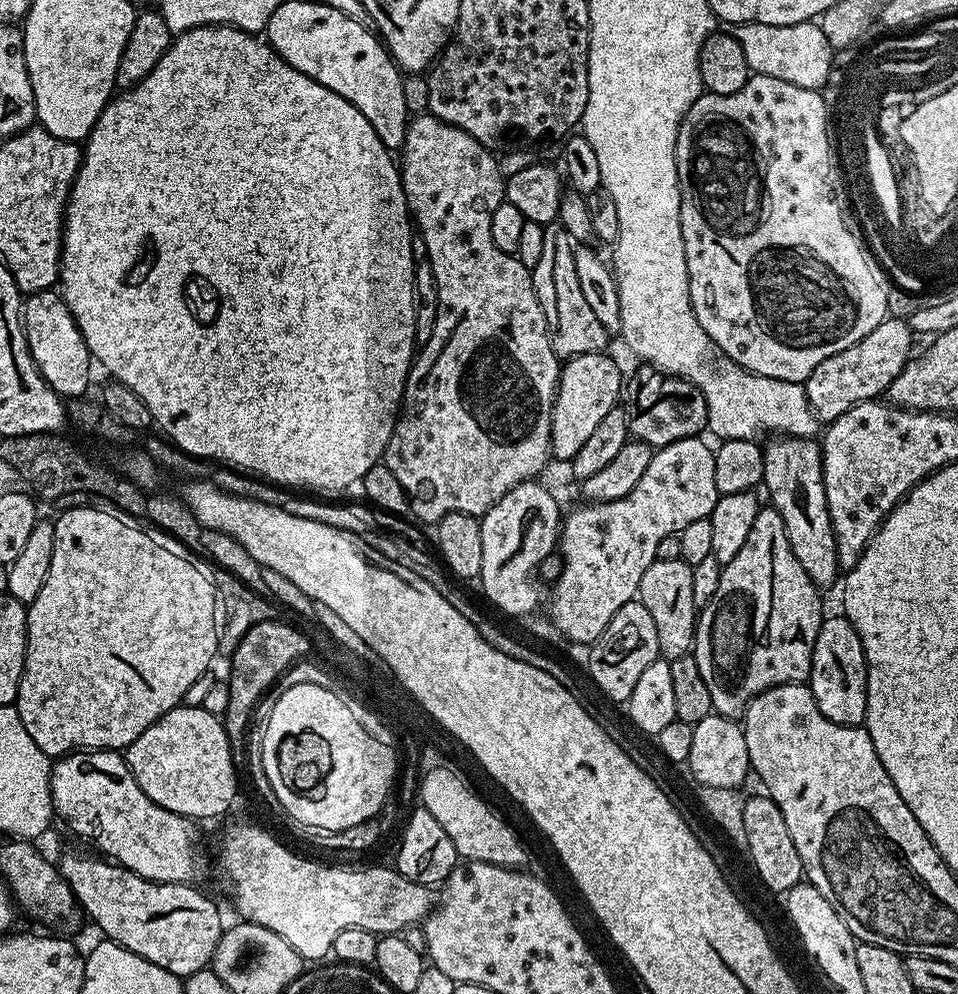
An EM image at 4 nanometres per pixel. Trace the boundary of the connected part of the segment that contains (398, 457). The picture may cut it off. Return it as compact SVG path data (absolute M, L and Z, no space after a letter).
M423 114L411 121L404 131L404 164L399 165L400 181L404 183L404 193L408 199L408 210L415 227L418 229L419 239L426 246L426 262L434 270L434 282L436 283L436 321L430 334L430 342L426 342L417 351L412 369L408 372L408 381L404 387L404 399L401 403L396 418L396 425L390 434L390 442L384 451L382 462L402 482L402 486L408 495L408 506L411 515L416 515L420 520L435 522L451 512L470 514L477 518L483 516L502 494L506 494L514 486L518 486L524 480L539 477L539 472L550 461L552 443L550 442L550 426L552 425L552 404L556 401L556 387L560 381L562 367L561 357L552 349L552 339L548 337L548 323L546 314L538 302L538 294L534 290L532 273L516 255L511 252L498 250L494 246L494 237L490 235L490 218L494 218L494 210L505 199L504 185L505 173L500 173L496 160L491 156L489 149L470 134L466 134L461 128L450 126L442 122L437 116Z

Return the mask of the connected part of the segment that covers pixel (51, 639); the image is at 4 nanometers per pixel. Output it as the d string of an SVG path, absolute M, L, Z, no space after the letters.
M107 507L104 508L68 508L60 517L55 517L54 523L56 529L54 530L54 554L50 554L50 570L46 574L46 582L42 582L42 590L38 590L38 598L34 598L34 602L27 605L28 652L24 656L24 673L20 679L14 707L16 707L18 714L22 718L22 726L26 726L26 734L30 734L30 738L34 738L34 742L38 742L40 749L43 750L49 758L67 756L69 752L77 750L127 749L128 745L133 744L133 742L138 738L138 734L142 734L152 725L153 722L162 719L170 709L177 707L177 705L183 701L186 690L190 690L191 684L194 683L194 678L198 678L201 674L211 669L212 655L216 653L216 641L218 639L218 620L216 624L216 600L218 604L217 585L216 588L212 585L211 578L208 577L194 561L187 560L184 556L179 556L179 554L175 552L177 549L170 543L169 537L163 534L155 534L156 536L151 536L151 534L147 532L147 530L149 531L147 527L144 527L145 529L139 528L139 526L136 525L139 523L133 522L131 519L117 514L115 511L109 510Z

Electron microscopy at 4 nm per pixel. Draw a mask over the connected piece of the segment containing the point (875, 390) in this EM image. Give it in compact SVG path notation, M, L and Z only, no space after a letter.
M886 318L866 338L859 340L854 346L826 358L826 362L819 364L807 380L803 381L804 393L816 415L817 421L831 422L846 410L861 404L863 400L875 400L881 394L887 393L890 382L902 374L913 355L912 339L914 333L909 321L892 320Z

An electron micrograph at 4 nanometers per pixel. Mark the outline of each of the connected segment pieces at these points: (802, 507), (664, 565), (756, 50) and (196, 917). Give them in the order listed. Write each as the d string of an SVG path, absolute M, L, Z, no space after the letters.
M780 436L771 440L774 441L763 447L764 488L772 494L771 505L778 509L786 522L787 537L798 562L801 562L802 568L817 587L826 588L836 578L839 579L840 567L825 496L823 449L815 439L809 437Z
M657 559L648 567L646 574L642 574L638 599L646 606L646 610L650 610L650 618L654 618L654 627L658 629L660 656L674 661L679 656L689 655L696 642L698 619L692 565L681 559L670 562Z
M766 23L738 24L732 30L735 40L742 46L749 69L757 75L782 78L782 82L794 82L794 86L823 89L832 72L834 50L826 42L819 23L768 26Z
M68 852L58 860L60 872L76 895L76 903L104 931L103 935L126 950L154 962L154 966L162 966L170 974L181 978L194 974L198 970L209 967L212 955L220 941L222 923L216 904L208 896L203 896L191 883L159 884L157 880L147 880L134 874L121 864L108 858L100 860L83 860L76 852Z

